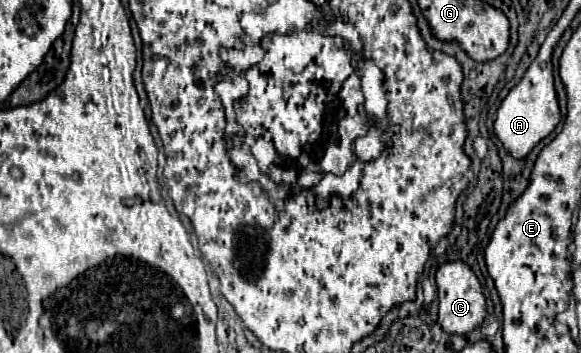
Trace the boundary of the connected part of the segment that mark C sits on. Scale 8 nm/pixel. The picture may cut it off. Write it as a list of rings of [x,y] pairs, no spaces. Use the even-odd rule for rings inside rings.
[[[462,260],[446,262],[436,270],[436,286],[438,286],[438,322],[448,334],[468,334],[474,330],[486,316],[486,300],[482,294],[482,286],[476,274]]]

